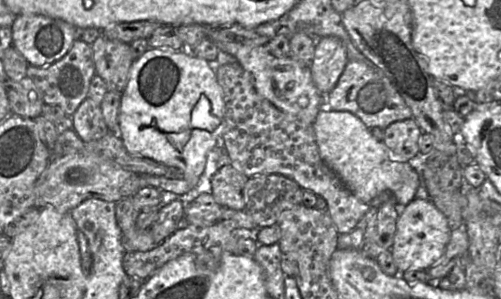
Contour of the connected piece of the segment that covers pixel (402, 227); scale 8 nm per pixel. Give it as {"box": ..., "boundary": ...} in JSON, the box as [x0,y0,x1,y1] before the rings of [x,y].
{"box":[391,198,451,273],"boundary":[[[415,198],[399,215],[391,254],[400,273],[408,270],[428,270],[438,262],[449,243],[451,230],[444,214],[428,199]]]}

